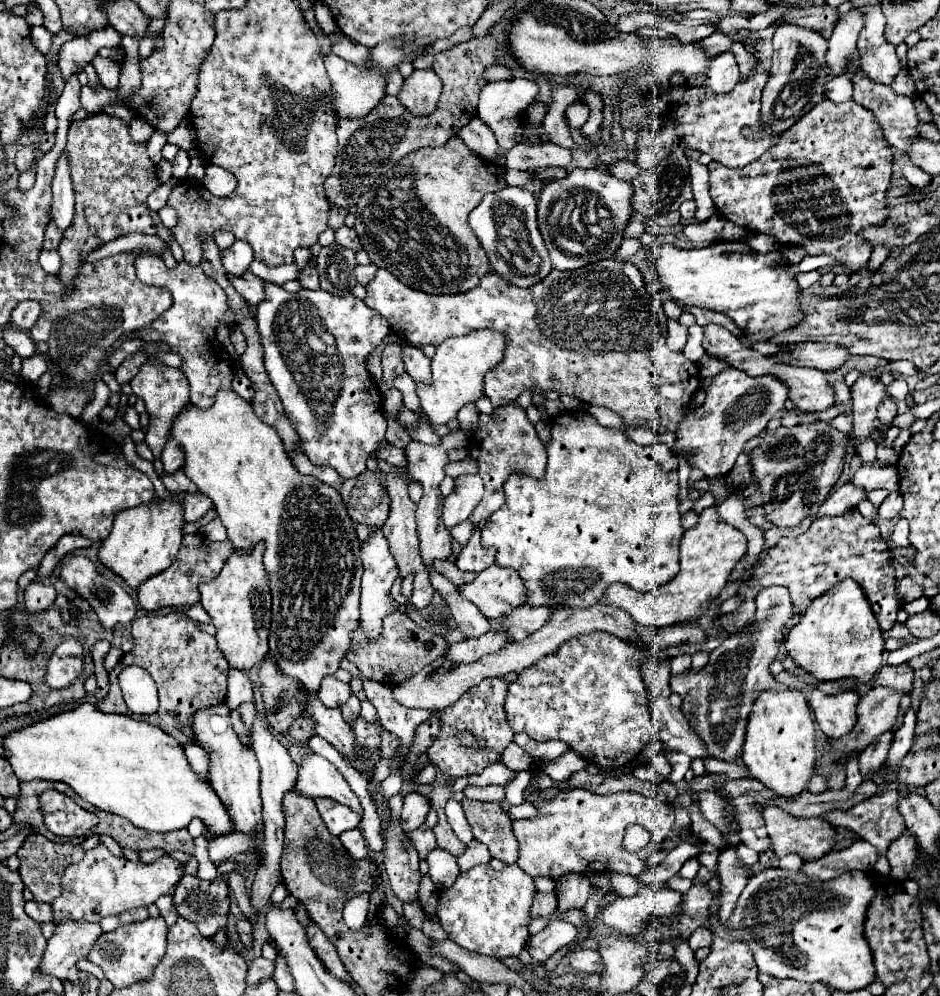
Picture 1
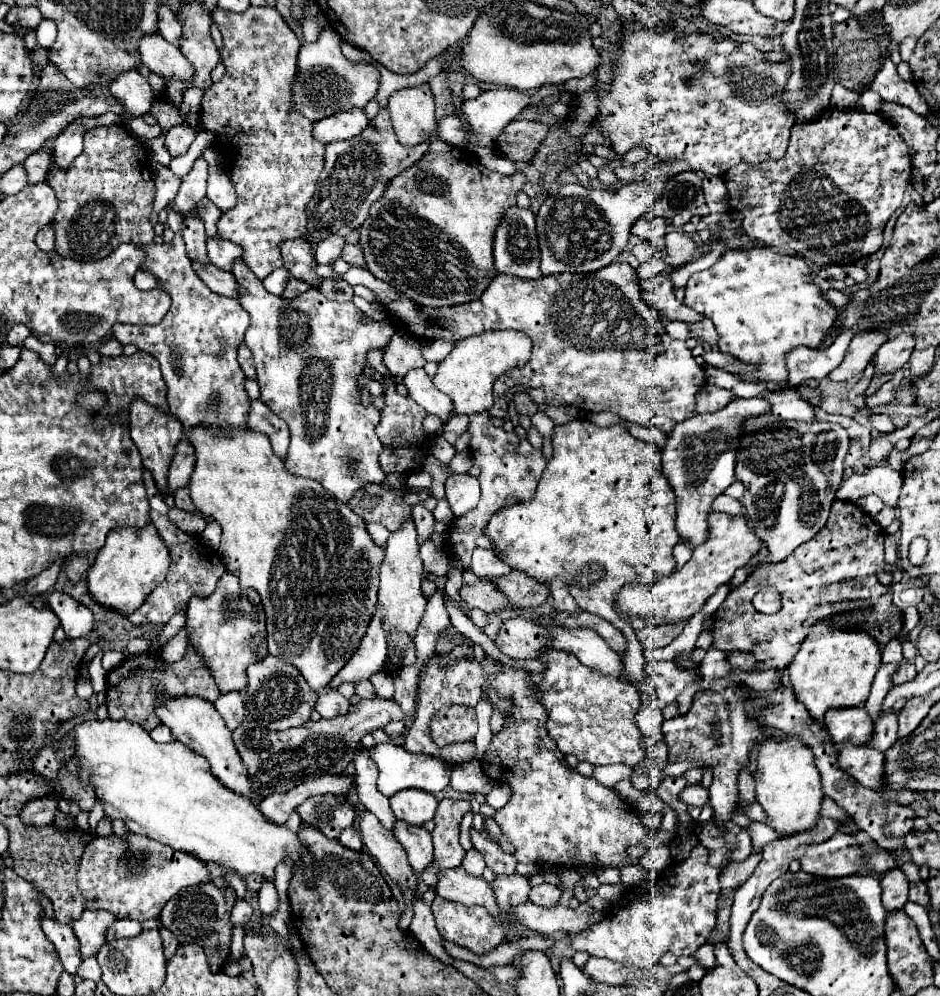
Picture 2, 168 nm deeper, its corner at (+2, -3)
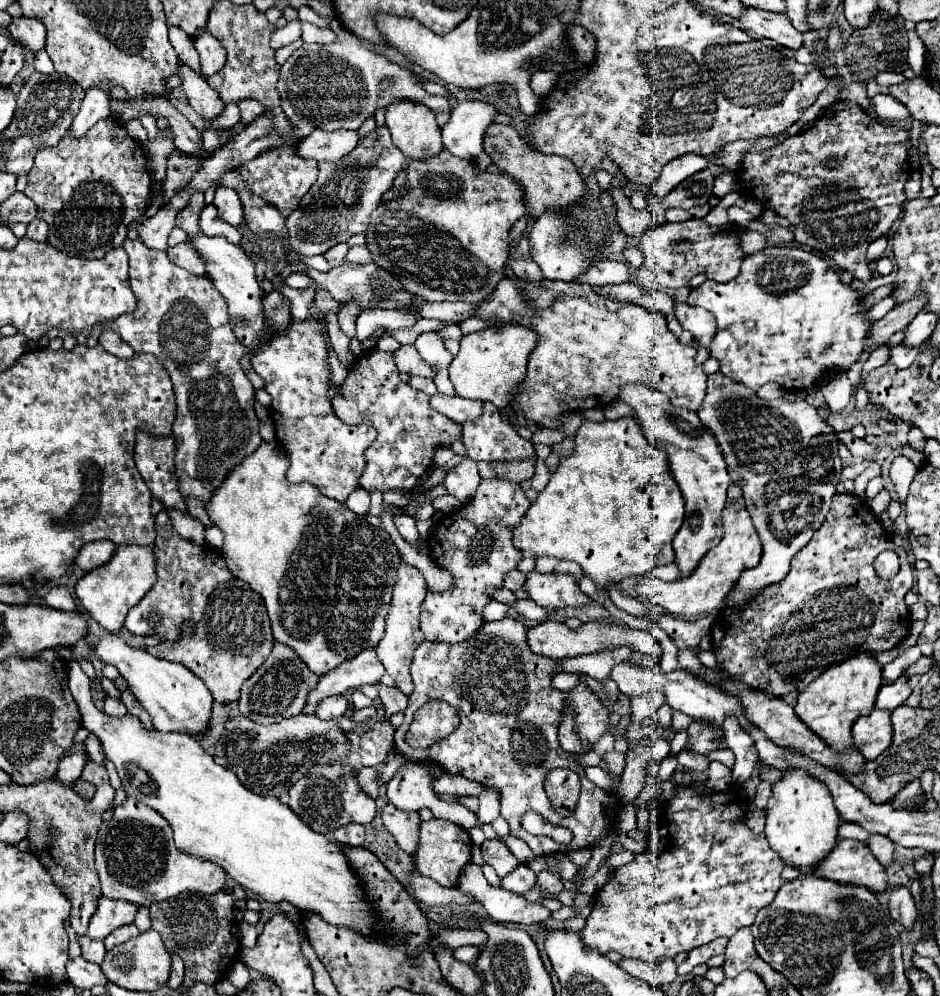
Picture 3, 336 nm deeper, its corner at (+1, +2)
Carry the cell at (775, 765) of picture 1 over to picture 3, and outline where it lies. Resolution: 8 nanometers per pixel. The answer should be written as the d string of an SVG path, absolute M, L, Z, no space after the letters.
M800 768L784 770L782 778L772 784L772 796L766 806L766 838L786 864L800 868L800 872L810 872L812 866L818 864L836 846L838 826L840 826L840 816L836 814L836 806L832 802L832 796L828 794L828 786L816 782L816 778L812 778L806 770Z

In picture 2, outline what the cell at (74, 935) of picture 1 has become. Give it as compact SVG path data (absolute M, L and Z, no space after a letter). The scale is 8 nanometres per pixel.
M85 911L81 915L79 921L75 921L71 927L75 931L75 937L79 939L81 943L81 955L83 959L91 957L91 955L97 955L97 951L103 947L105 943L105 935L107 935L107 929L117 921L117 917L109 911Z

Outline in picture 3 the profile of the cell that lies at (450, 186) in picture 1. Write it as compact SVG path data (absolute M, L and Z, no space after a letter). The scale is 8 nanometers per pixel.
M442 150L428 160L414 160L408 166L408 188L402 196L382 202L370 216L366 246L372 260L396 274L404 290L428 302L472 302L486 300L504 278L508 258L508 234L512 224L526 214L524 188L504 172L476 170L474 160L464 160Z

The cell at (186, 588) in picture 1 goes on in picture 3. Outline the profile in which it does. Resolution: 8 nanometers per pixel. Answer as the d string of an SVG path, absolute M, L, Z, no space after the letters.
M158 512L156 514L156 572L158 572L158 582L152 586L152 590L132 608L126 616L126 628L132 634L142 634L142 636L158 636L162 640L178 640L182 622L188 620L196 624L206 608L208 596L212 590L228 582L232 574L226 568L226 562L218 550L212 550L212 546L200 546L194 542L188 542L176 534L174 526L170 524L168 512Z

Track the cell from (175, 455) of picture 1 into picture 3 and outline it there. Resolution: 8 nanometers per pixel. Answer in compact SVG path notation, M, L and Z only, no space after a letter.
M126 238L124 240L124 250L128 252L130 256L130 286L138 298L138 308L132 312L132 314L124 314L120 318L116 318L112 322L112 330L116 334L122 336L124 342L128 342L138 354L154 354L162 366L166 368L170 380L172 380L172 386L174 386L174 396L176 404L178 404L178 414L176 414L176 420L174 420L174 428L172 428L172 434L176 438L176 478L178 478L178 488L182 492L182 496L194 496L194 498L200 498L202 502L206 502L212 492L218 488L218 484L222 482L222 478L236 466L240 464L248 454L252 454L262 438L258 434L258 418L256 418L256 412L254 412L254 386L248 382L246 374L242 372L240 368L240 356L246 354L246 346L242 346L242 342L236 338L232 326L230 326L230 316L228 316L228 304L224 302L224 298L220 298L220 292L212 286L212 282L208 278L202 278L202 276L194 276L194 274L188 274L188 270L176 266L170 258L168 258L168 252L160 252L160 250L148 250L142 246L140 240L130 240Z

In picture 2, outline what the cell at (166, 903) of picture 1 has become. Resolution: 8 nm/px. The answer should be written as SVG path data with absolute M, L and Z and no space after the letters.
M159 929L161 931L161 939L163 939L163 947L165 947L165 957L167 959L171 959L175 953L173 951L177 951L177 939L173 937L173 933L169 931L169 929Z

